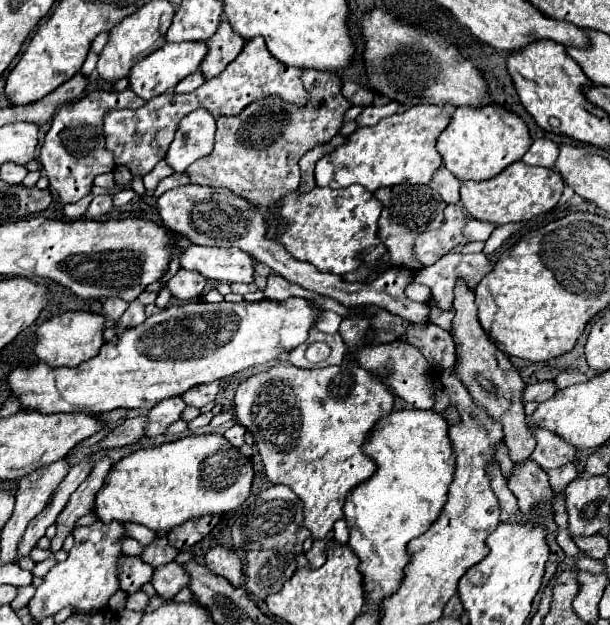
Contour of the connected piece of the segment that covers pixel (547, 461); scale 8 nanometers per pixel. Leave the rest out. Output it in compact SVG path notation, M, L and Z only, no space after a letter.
M531 428L531 432L537 440L531 460L537 462L543 470L551 470L575 460L575 452L577 452L575 446L563 442L559 436L555 436L545 428Z

